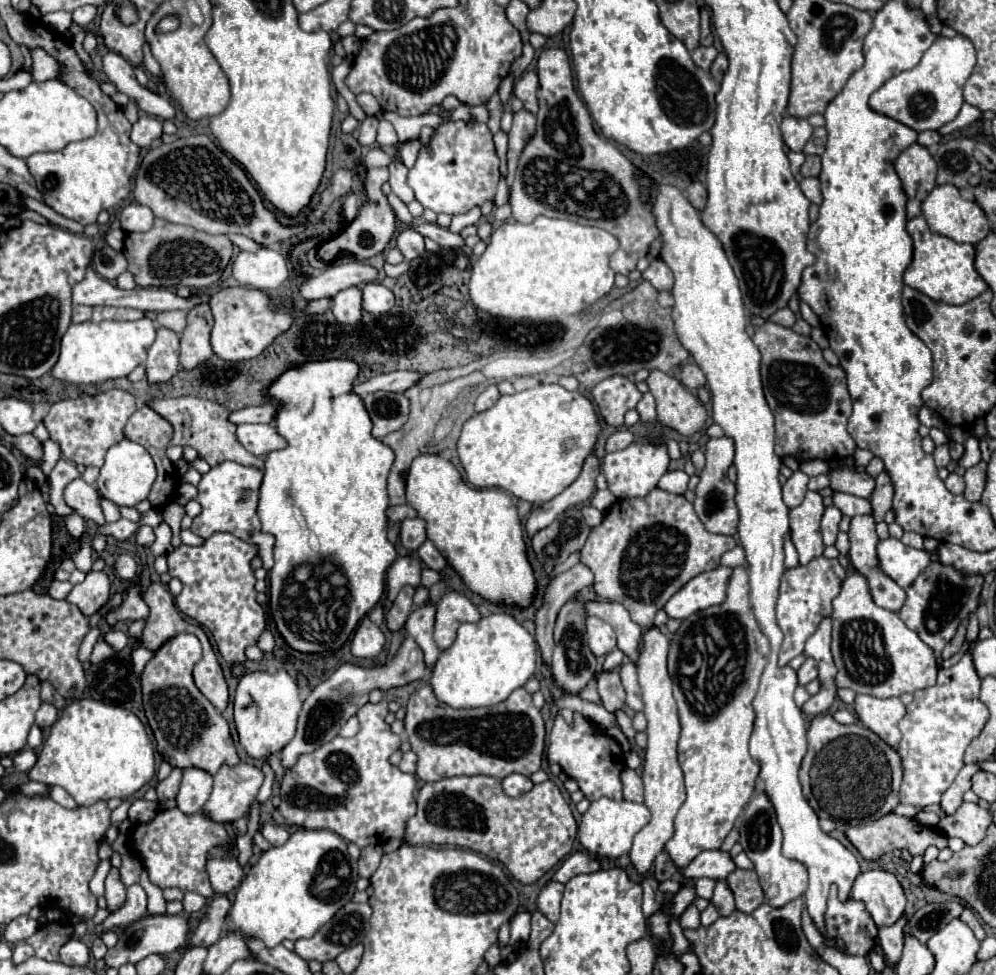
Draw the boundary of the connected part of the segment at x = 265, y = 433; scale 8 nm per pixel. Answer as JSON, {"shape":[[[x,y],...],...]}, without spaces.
{"shape":[[[238,424],[236,438],[248,452],[256,456],[266,456],[268,452],[286,446],[286,440],[278,436],[272,424]]]}

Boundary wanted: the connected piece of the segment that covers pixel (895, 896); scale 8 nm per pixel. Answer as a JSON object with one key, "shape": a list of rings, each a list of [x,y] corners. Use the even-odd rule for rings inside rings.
{"shape":[[[886,870],[860,872],[852,886],[852,898],[862,900],[878,926],[894,924],[906,906],[906,894],[900,880]]]}

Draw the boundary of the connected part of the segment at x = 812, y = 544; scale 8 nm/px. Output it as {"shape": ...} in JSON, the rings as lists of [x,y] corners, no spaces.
{"shape":[[[808,490],[804,502],[790,510],[790,530],[792,542],[798,550],[800,564],[808,564],[812,558],[820,556],[824,550],[820,520],[824,514],[822,496],[818,492]]]}

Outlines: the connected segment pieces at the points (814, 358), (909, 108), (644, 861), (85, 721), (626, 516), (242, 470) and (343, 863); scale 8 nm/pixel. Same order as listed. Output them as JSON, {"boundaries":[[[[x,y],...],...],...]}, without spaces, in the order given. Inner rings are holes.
{"boundaries":[[[[774,322],[758,326],[752,340],[762,354],[760,374],[764,396],[776,418],[776,454],[780,458],[794,456],[798,462],[812,458],[830,462],[850,456],[856,444],[846,430],[852,400],[844,370],[830,366],[810,336],[800,336]]],[[[962,34],[954,38],[938,36],[936,42],[924,52],[918,66],[892,76],[870,96],[870,106],[876,112],[886,114],[898,122],[902,120],[902,124],[906,124],[916,132],[938,130],[940,126],[948,124],[958,116],[964,104],[962,86],[972,74],[974,64],[976,64],[976,50],[966,36]]],[[[652,626],[642,634],[642,648],[636,662],[638,682],[642,688],[644,714],[648,718],[648,746],[644,754],[642,766],[642,782],[644,782],[644,806],[652,812],[650,822],[634,836],[634,844],[630,850],[630,860],[638,872],[648,872],[658,852],[664,850],[664,844],[674,836],[674,818],[682,802],[686,800],[684,774],[678,764],[678,738],[680,738],[680,718],[672,696],[672,680],[666,670],[666,654],[668,654],[668,638]]],[[[80,698],[64,706],[60,718],[50,728],[48,738],[44,740],[44,750],[38,754],[34,768],[28,772],[30,780],[62,786],[80,806],[90,806],[98,800],[110,798],[128,798],[138,792],[154,776],[154,748],[144,730],[144,725],[136,714],[122,706],[102,704],[94,698]]],[[[654,488],[644,498],[624,498],[614,502],[604,520],[590,530],[590,536],[580,550],[580,562],[594,572],[594,590],[600,598],[620,602],[638,626],[650,628],[654,624],[656,612],[670,600],[670,596],[674,596],[688,580],[700,572],[716,568],[720,564],[720,556],[734,546],[736,542],[732,536],[708,532],[698,520],[694,506],[684,496]]],[[[222,462],[218,466],[210,468],[210,472],[204,474],[198,484],[198,498],[196,500],[200,502],[202,512],[194,518],[190,530],[202,538],[212,536],[214,532],[230,532],[244,542],[256,544],[260,558],[264,562],[264,570],[270,570],[274,566],[274,560],[272,560],[274,536],[264,534],[260,530],[260,520],[256,516],[260,482],[262,482],[262,472],[258,468],[242,466],[238,462]]],[[[296,830],[284,846],[266,850],[244,876],[242,884],[236,888],[236,898],[230,908],[230,924],[240,930],[246,940],[262,940],[268,948],[278,946],[286,938],[312,938],[344,904],[352,900],[356,892],[356,880],[358,864],[352,860],[346,842],[338,834],[330,830]]]]}

